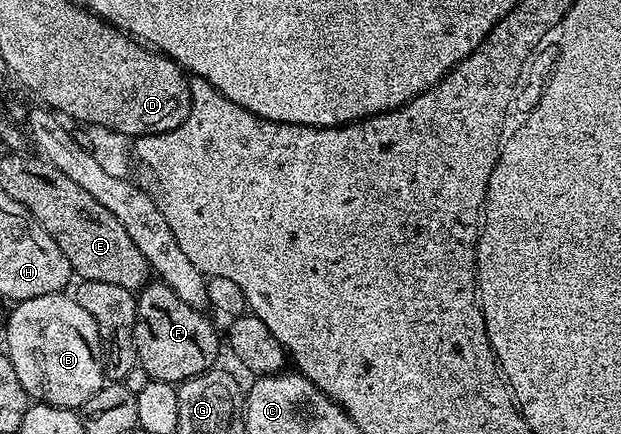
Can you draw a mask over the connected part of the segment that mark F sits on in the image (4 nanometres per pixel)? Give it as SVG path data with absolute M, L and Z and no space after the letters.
M160 280L150 281L137 294L133 343L137 349L137 361L149 373L152 381L180 384L218 365L217 353L223 350L223 342L222 339L221 342L217 339L217 330L207 315L208 313L191 308L191 304L183 304L183 300L179 300L179 296L175 296L175 292L171 292L171 288Z

